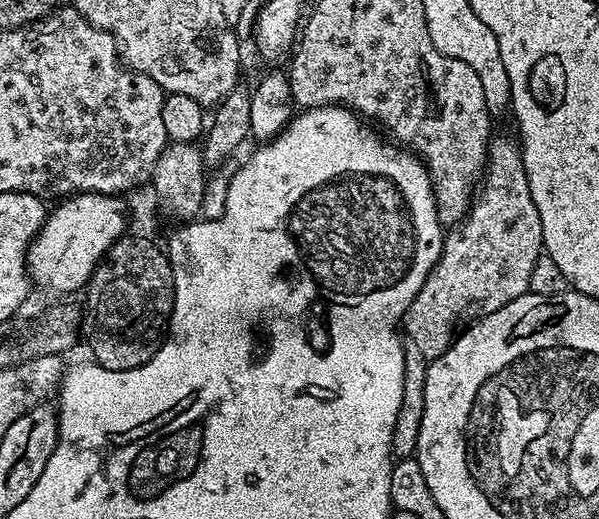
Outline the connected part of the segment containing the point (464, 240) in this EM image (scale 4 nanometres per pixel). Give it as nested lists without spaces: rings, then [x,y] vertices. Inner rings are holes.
[[[512,133],[499,134],[489,143],[489,163],[484,168],[479,189],[462,217],[466,218],[453,231],[450,229],[446,233],[441,259],[433,265],[433,271],[407,308],[403,319],[404,333],[405,330],[409,333],[408,341],[423,352],[426,360],[443,356],[462,328],[487,317],[491,312],[499,312],[499,308],[511,304],[511,300],[529,293],[535,260],[539,260],[543,253],[543,224],[539,220],[539,208],[535,208],[535,200],[531,198],[531,186],[527,184],[522,145]]]

